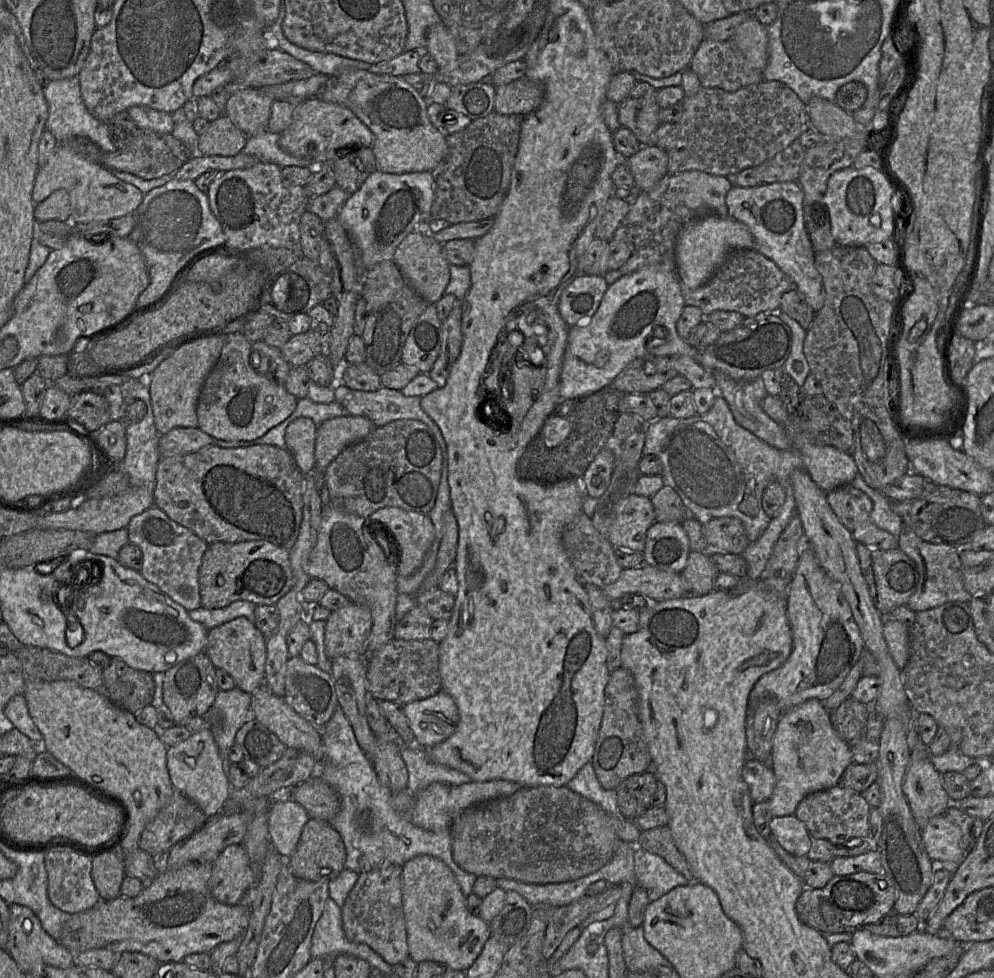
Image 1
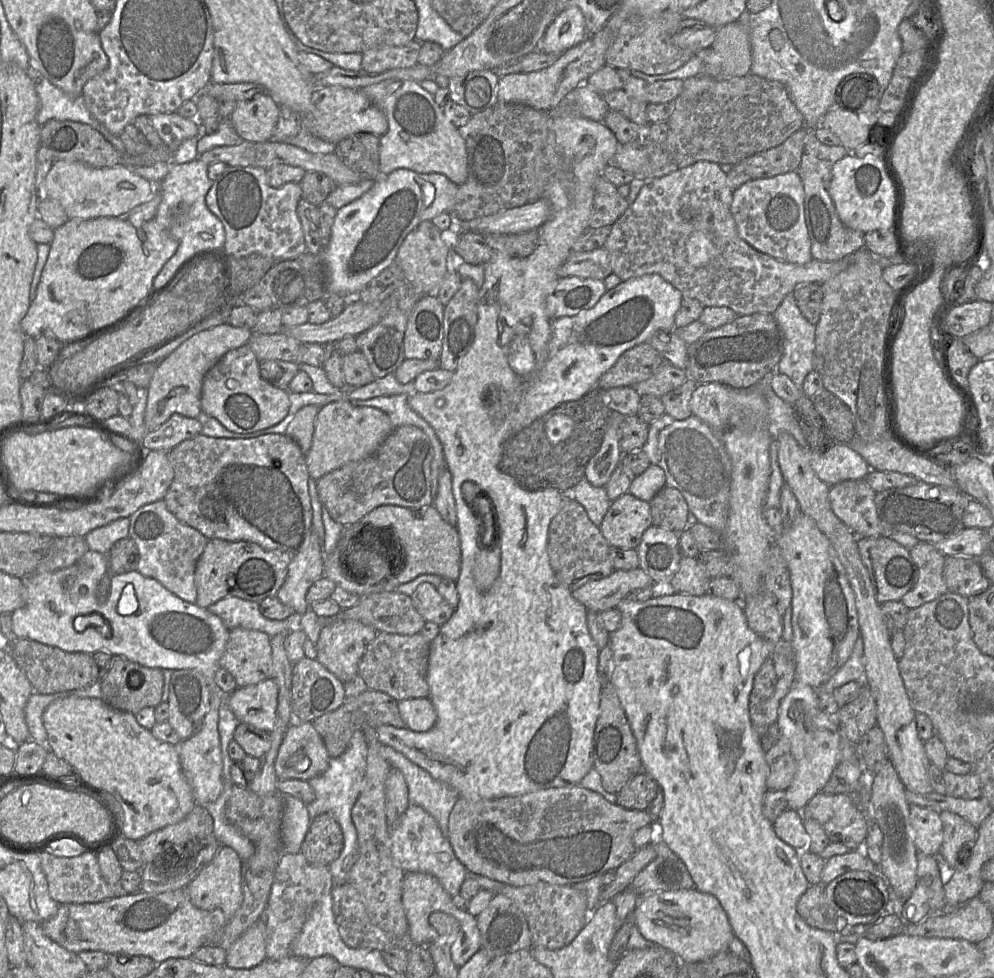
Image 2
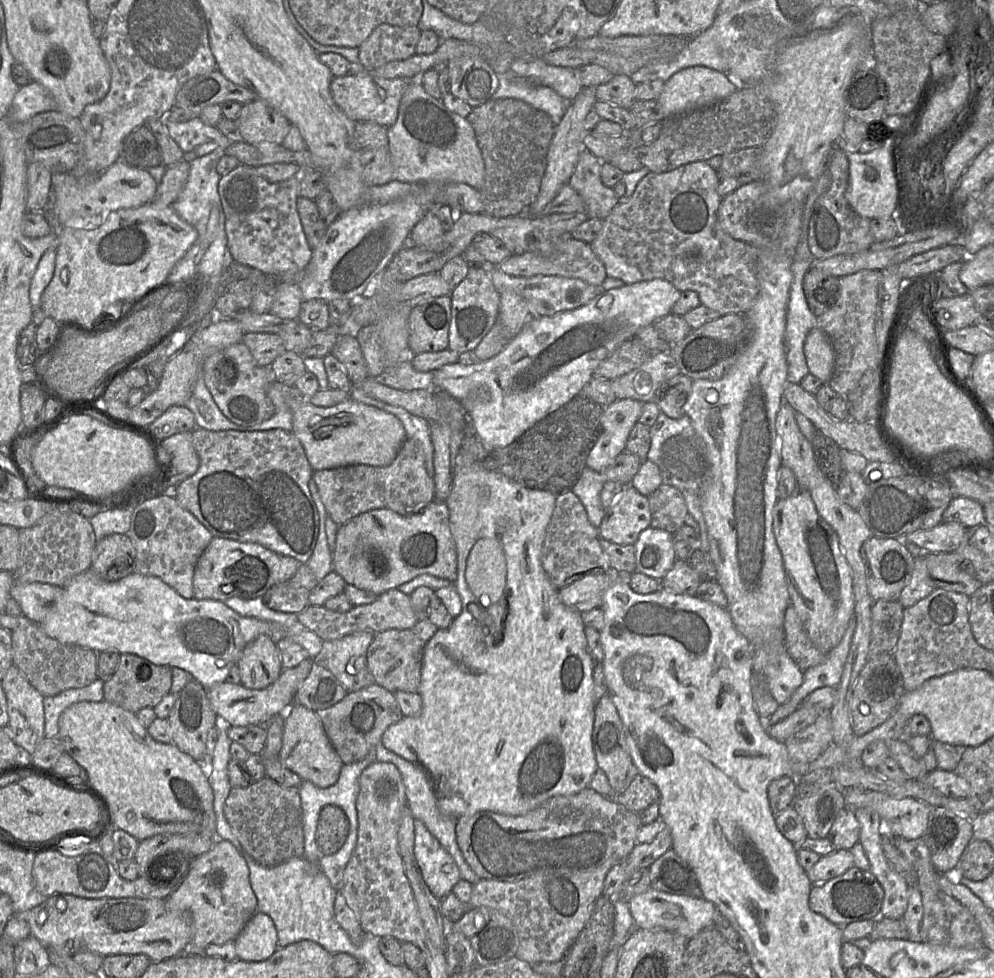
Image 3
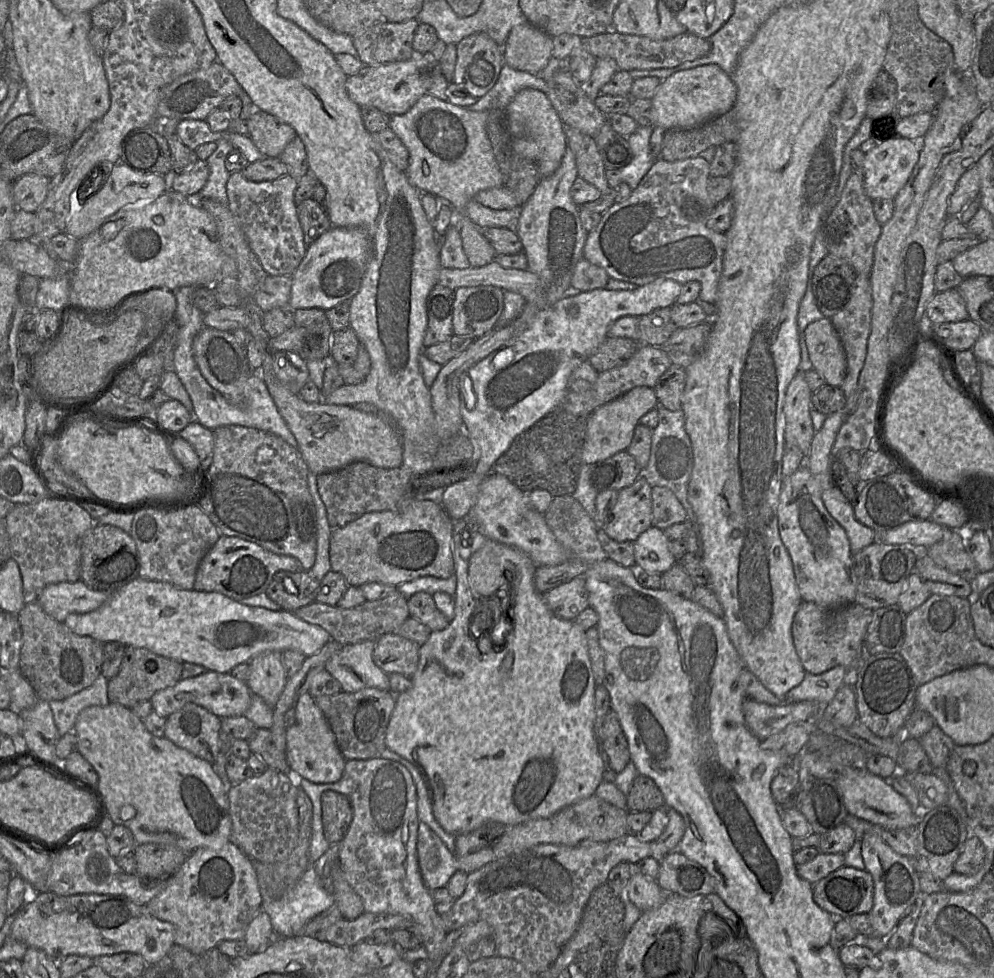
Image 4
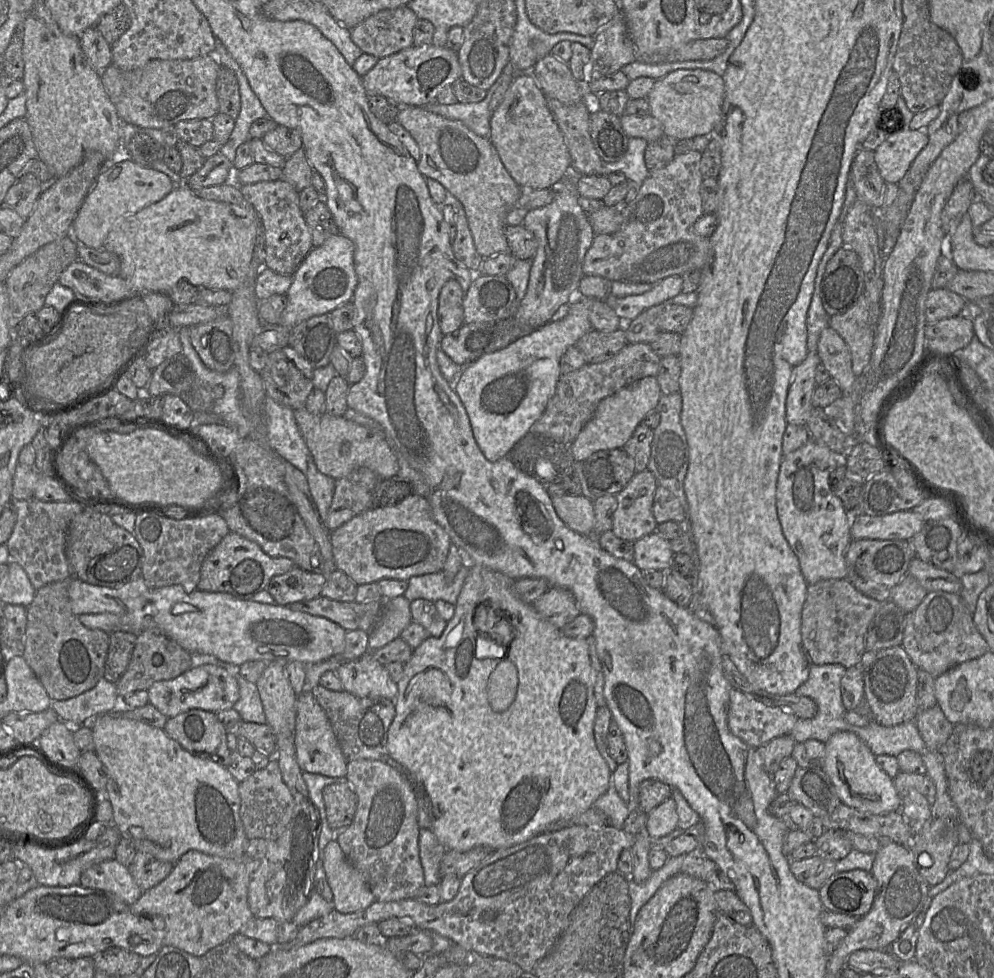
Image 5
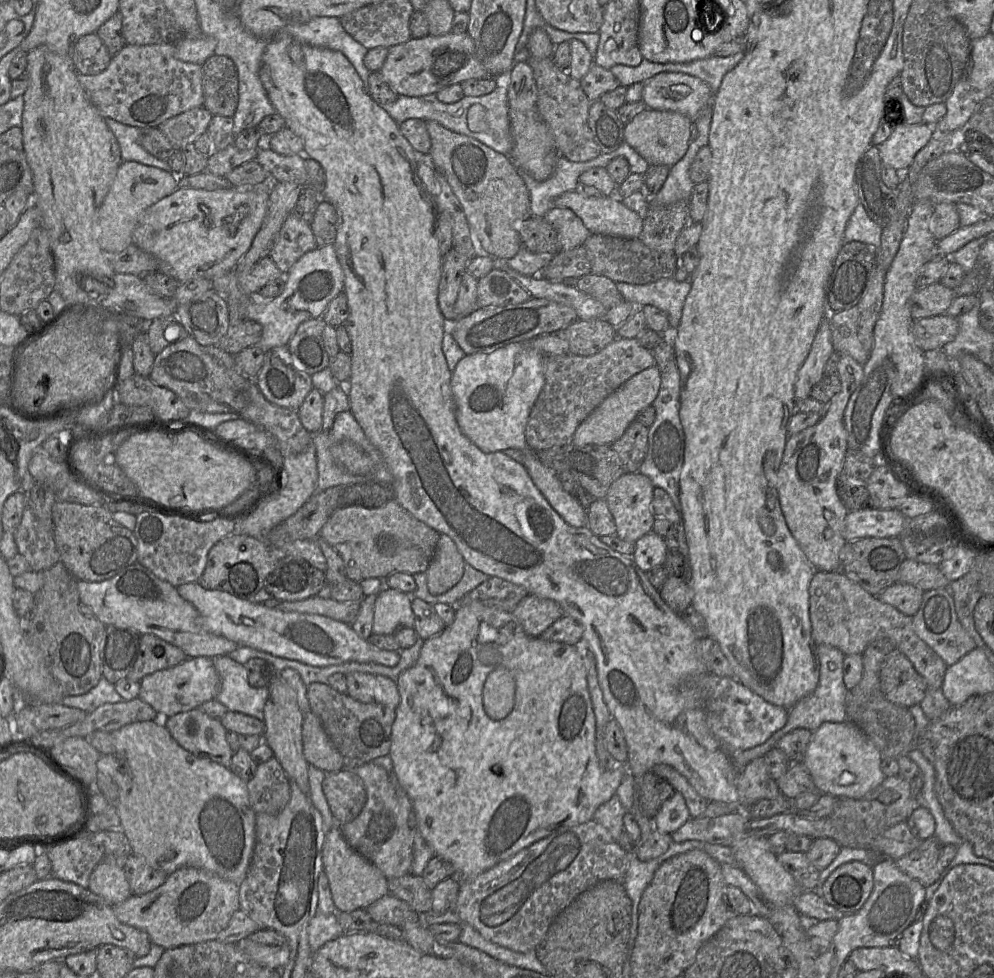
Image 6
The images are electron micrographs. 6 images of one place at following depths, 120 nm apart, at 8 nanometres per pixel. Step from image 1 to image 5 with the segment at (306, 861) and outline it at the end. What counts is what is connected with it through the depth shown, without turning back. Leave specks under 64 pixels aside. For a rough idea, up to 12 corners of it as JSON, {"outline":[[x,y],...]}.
{"outline":[[348,782],[323,788],[326,818],[340,832],[358,798]]}

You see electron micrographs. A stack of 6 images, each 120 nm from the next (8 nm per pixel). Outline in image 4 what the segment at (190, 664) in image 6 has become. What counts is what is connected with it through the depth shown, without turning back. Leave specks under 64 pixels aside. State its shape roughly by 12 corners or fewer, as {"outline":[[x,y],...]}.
{"outline":[[206,671],[150,699],[161,717],[197,704],[219,718],[242,716],[246,683]]}

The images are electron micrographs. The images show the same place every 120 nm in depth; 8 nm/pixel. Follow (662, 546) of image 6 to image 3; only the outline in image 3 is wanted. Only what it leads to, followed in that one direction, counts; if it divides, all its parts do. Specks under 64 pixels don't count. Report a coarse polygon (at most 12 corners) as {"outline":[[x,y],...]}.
{"outline":[[652,526],[634,543],[636,571],[661,581],[677,560],[673,534]]}

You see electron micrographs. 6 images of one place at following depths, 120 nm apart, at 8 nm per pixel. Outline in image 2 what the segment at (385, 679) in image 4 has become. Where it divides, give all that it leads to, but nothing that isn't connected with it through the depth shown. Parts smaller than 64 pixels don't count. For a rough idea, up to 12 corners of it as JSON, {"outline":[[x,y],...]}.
{"outline":[[331,620],[316,659],[354,682],[378,633],[356,620]]}

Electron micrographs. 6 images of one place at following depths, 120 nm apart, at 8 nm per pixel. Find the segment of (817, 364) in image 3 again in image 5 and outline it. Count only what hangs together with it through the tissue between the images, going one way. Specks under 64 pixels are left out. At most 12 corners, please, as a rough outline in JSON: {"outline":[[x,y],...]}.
{"outline":[[830,326],[820,334],[817,354],[843,393],[856,379],[851,353]]}

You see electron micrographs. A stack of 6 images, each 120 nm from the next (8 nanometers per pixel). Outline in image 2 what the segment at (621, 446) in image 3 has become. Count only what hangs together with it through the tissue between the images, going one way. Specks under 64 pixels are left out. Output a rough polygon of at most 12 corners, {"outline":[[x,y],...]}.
{"outline":[[613,412],[585,478],[604,487],[619,464],[623,421]]}

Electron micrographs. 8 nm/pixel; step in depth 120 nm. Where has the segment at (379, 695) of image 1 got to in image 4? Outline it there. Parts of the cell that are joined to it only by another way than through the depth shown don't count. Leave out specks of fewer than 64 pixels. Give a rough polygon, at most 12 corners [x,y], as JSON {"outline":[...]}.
{"outline":[[387,633],[375,641],[374,663],[411,678],[420,646]]}

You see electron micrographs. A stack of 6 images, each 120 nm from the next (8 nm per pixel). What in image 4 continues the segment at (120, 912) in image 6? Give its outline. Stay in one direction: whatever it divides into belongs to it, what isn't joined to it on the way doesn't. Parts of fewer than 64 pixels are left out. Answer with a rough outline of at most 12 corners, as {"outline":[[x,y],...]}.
{"outline":[[193,851],[146,906],[194,954],[261,911],[252,860]]}

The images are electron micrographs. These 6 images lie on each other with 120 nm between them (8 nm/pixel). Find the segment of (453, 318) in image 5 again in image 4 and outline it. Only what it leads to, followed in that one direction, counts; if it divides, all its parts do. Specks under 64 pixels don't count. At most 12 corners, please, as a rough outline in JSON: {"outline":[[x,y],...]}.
{"outline":[[455,290],[429,293],[423,347],[453,333]]}

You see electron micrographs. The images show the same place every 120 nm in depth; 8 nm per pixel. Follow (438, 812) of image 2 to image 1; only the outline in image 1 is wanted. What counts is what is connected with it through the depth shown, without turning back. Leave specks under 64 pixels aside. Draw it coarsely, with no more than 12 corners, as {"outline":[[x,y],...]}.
{"outline":[[402,746],[407,790],[414,796],[432,783],[461,785],[467,774],[434,763],[425,749]]}

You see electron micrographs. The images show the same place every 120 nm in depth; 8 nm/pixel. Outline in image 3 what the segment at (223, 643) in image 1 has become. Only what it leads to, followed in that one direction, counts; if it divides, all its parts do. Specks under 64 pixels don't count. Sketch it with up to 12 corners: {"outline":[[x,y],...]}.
{"outline":[[259,635],[236,667],[244,687],[268,687],[283,670],[277,642]]}

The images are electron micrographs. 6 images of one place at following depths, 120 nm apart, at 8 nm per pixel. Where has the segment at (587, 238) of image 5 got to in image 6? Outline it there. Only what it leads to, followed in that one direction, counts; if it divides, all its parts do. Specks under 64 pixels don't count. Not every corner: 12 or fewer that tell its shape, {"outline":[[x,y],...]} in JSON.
{"outline":[[569,208],[543,217],[556,231],[560,251],[582,246],[591,235]]}

